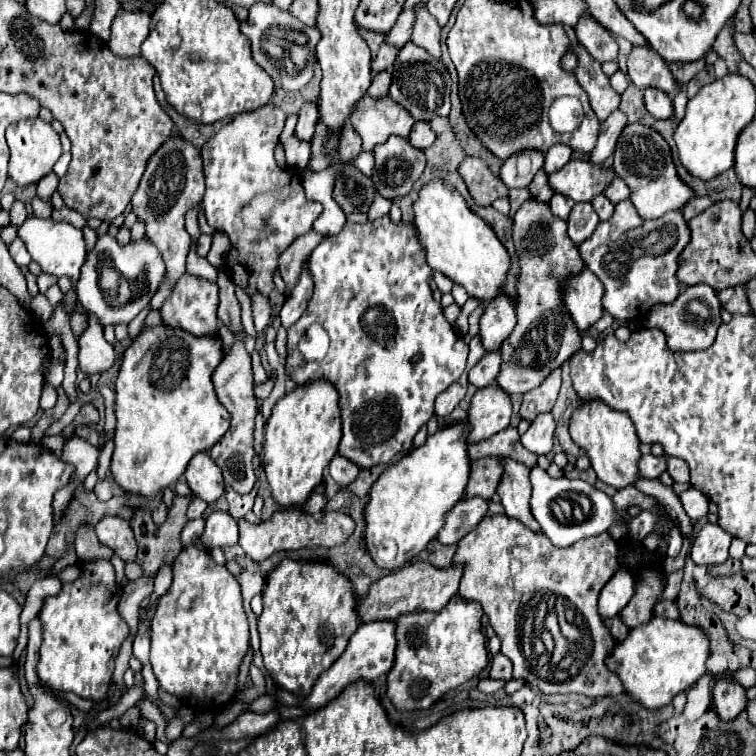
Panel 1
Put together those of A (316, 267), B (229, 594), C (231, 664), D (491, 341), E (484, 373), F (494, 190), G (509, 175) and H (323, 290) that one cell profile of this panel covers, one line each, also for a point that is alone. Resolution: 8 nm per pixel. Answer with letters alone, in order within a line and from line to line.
A H
B C
D
E
F
G

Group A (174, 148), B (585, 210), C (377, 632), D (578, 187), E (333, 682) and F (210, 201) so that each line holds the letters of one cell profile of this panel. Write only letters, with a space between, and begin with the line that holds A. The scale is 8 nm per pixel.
A
B
C E
D
F

